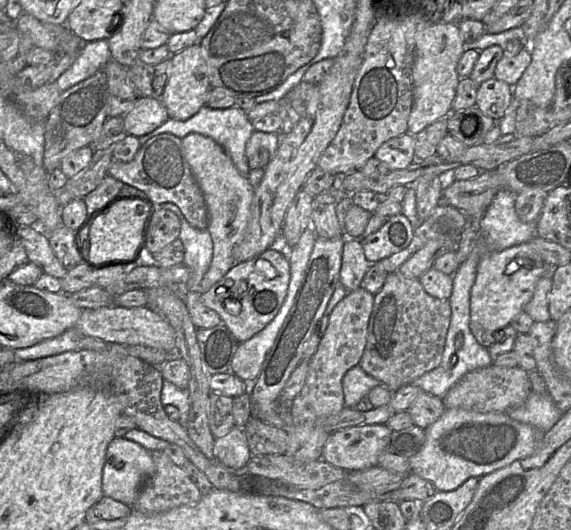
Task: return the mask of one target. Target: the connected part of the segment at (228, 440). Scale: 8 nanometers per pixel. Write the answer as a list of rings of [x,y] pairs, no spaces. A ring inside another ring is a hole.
[[[234,426],[228,434],[214,440],[215,459],[221,464],[239,469],[245,466],[251,454],[243,428]]]

